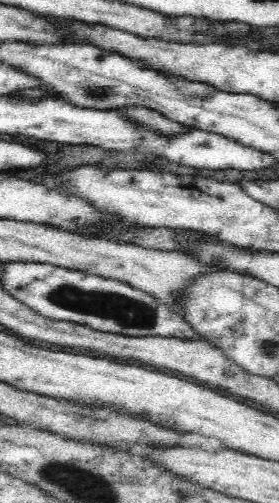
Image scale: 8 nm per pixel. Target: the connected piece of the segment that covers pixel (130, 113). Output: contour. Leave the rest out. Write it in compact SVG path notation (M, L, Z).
M121 106L115 108L120 116L129 119L136 128L144 128L144 130L151 130L158 134L158 136L167 136L168 138L175 138L181 134L189 134L191 127L183 125L177 120L171 120L165 115L161 114L156 108L147 108L146 106Z

